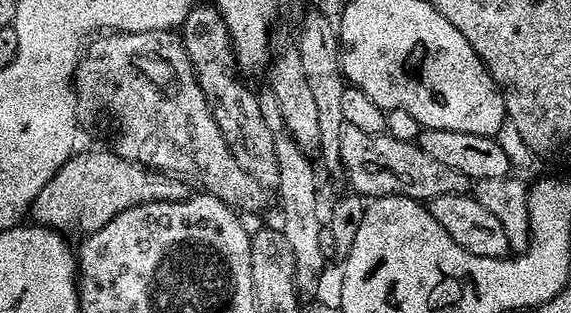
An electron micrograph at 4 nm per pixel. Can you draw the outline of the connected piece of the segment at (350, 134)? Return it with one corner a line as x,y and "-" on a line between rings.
347,124
340,135
340,159
341,172
354,188
351,190
366,199
404,195
429,203
433,197
470,193
472,189
471,178
430,158
414,141
401,141
387,132
369,133

